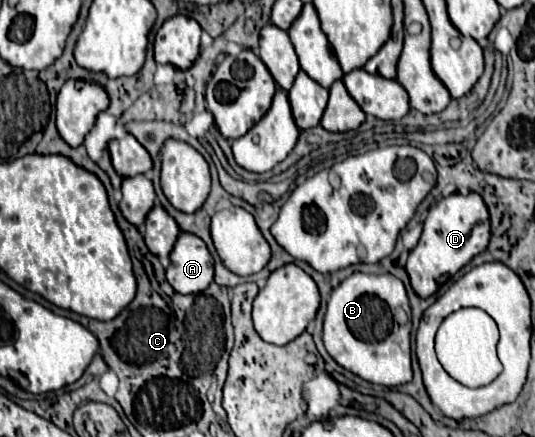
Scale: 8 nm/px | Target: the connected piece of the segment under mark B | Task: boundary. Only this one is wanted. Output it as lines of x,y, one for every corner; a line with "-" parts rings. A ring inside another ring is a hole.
355,272
331,292
323,324
323,342
331,358
359,378
381,386
411,382
409,334
411,308
399,278
391,274

